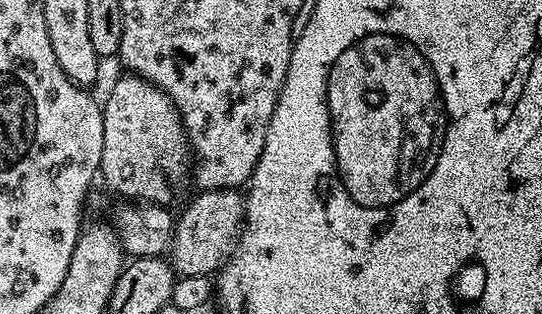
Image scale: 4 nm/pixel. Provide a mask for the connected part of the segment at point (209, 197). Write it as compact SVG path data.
M241 190L203 191L177 216L174 224L174 240L170 242L168 262L179 276L213 276L234 254L242 229L246 204Z

